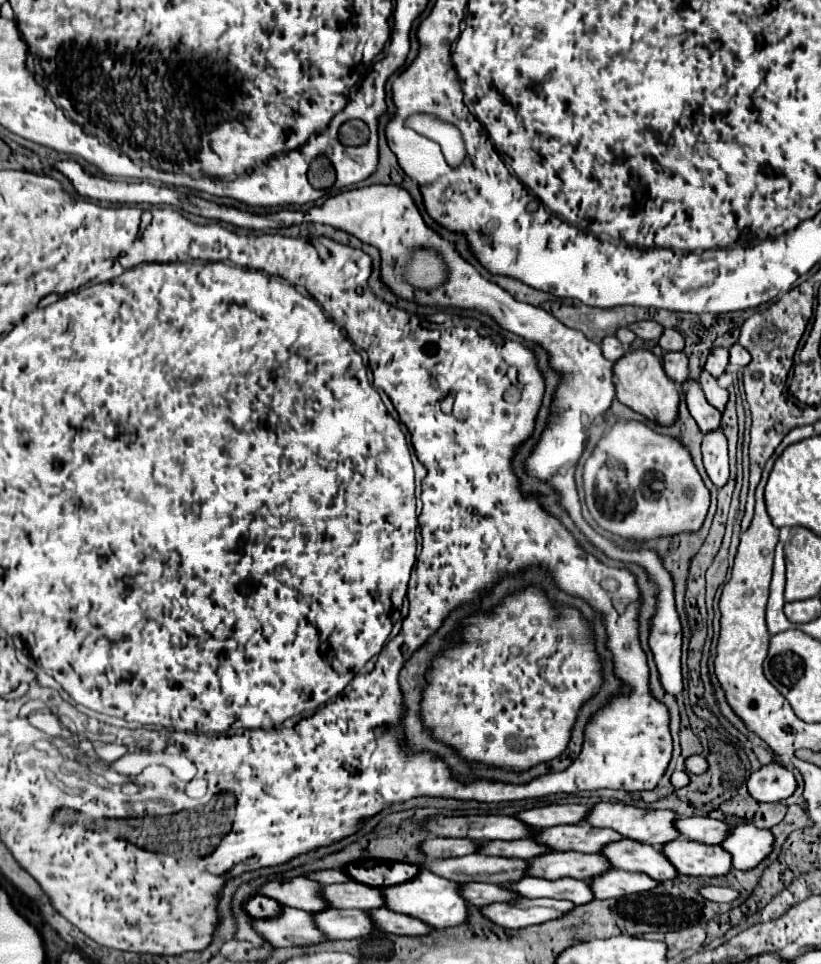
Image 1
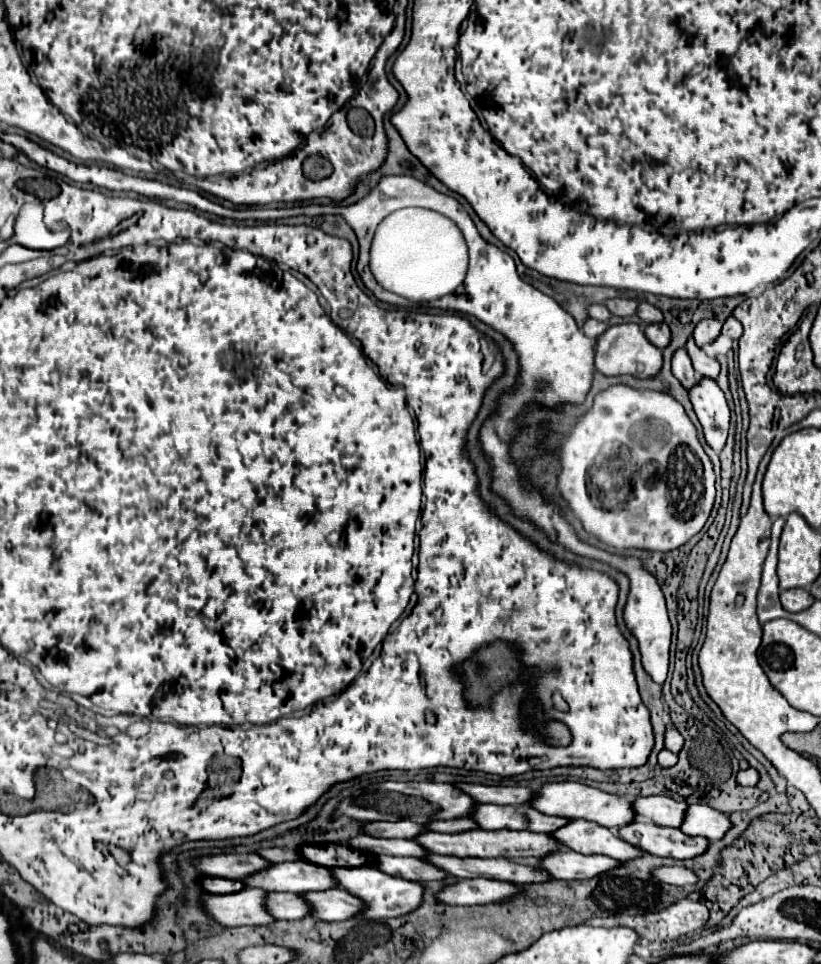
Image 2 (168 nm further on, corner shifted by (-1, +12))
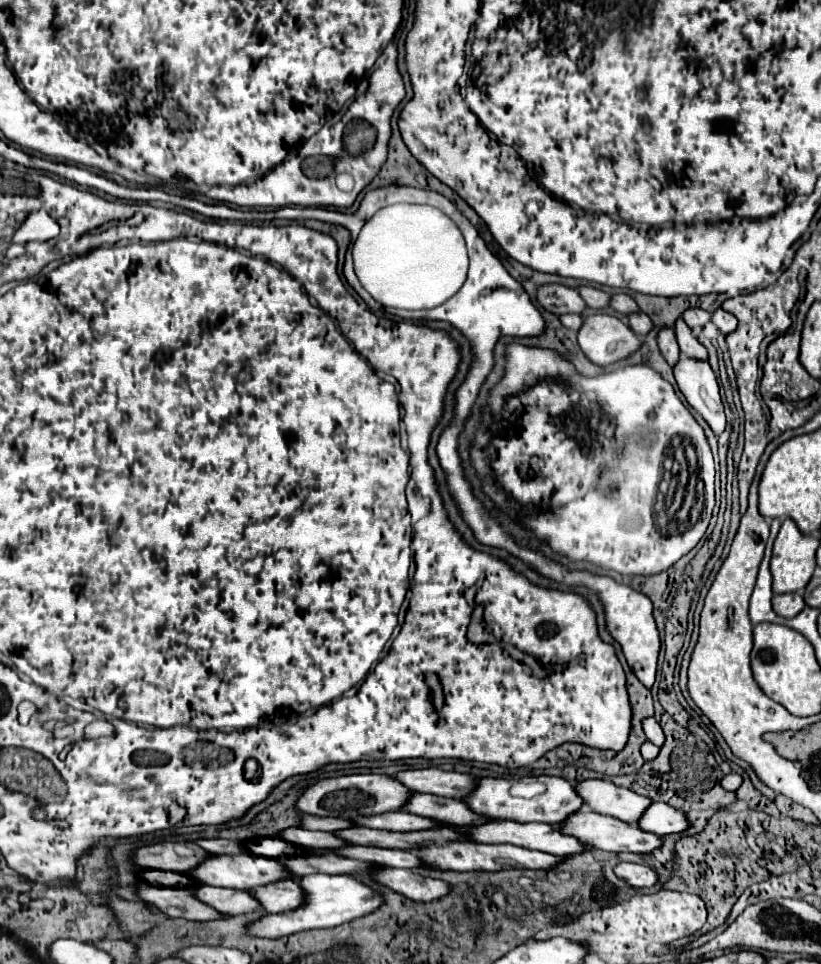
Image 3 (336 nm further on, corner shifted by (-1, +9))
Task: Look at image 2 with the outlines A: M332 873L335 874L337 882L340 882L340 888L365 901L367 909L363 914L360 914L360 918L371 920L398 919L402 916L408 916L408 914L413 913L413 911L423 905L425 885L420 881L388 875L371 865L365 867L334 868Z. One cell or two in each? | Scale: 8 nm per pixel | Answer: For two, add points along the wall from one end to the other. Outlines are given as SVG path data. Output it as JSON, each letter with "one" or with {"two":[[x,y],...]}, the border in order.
{"A":"one"}

